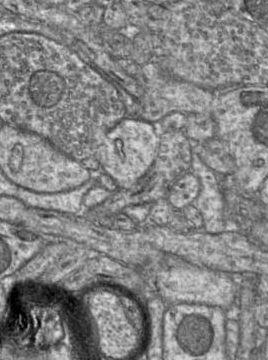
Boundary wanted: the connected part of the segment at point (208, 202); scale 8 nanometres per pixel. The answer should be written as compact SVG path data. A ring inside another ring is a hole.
M194 143L189 171L200 181L200 192L191 205L197 208L203 217L202 230L209 234L226 232L225 200L219 176L194 152Z

